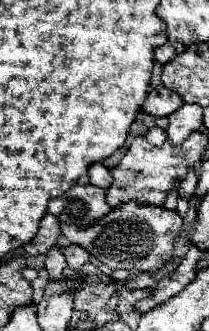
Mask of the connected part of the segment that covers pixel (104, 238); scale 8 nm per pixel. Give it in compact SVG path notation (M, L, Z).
M128 200L126 204L114 208L110 214L102 216L88 228L78 228L70 224L62 224L62 236L70 244L80 244L100 262L104 262L110 270L130 270L130 274L140 272L156 272L166 262L172 260L174 240L182 228L182 218L176 210L168 210L164 206L154 204L134 204Z

